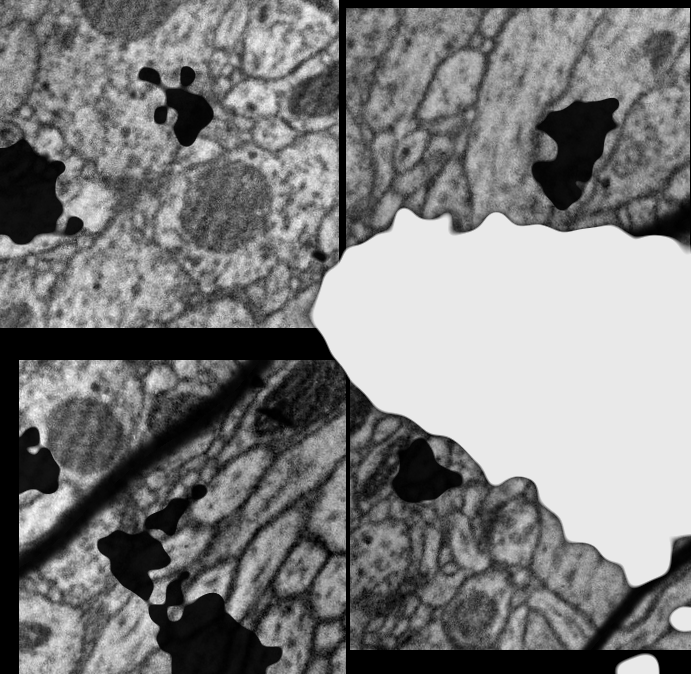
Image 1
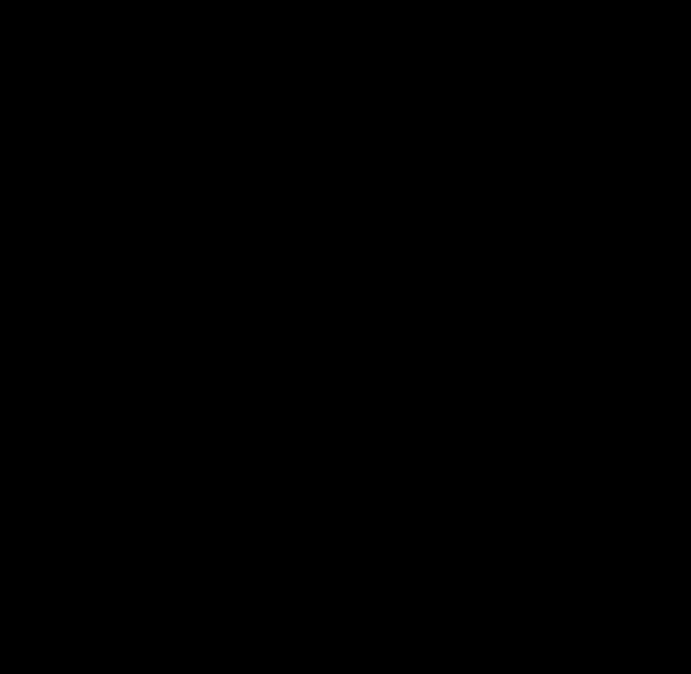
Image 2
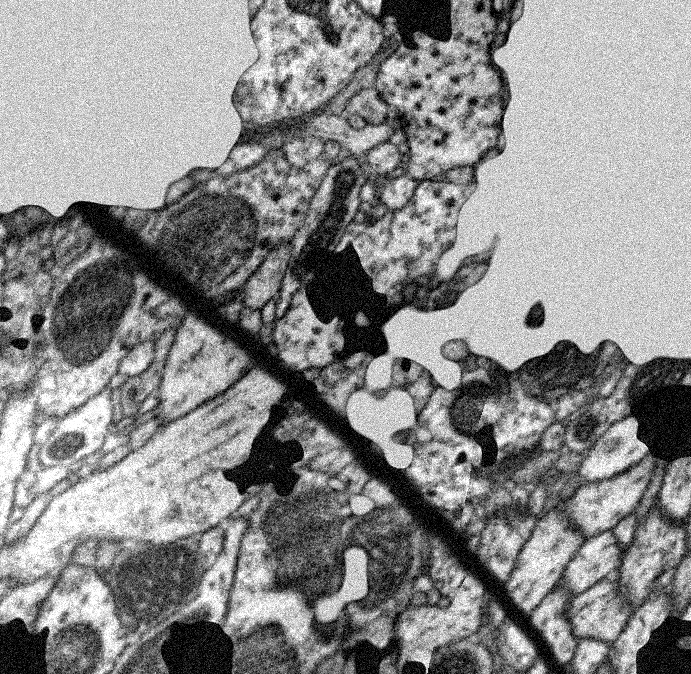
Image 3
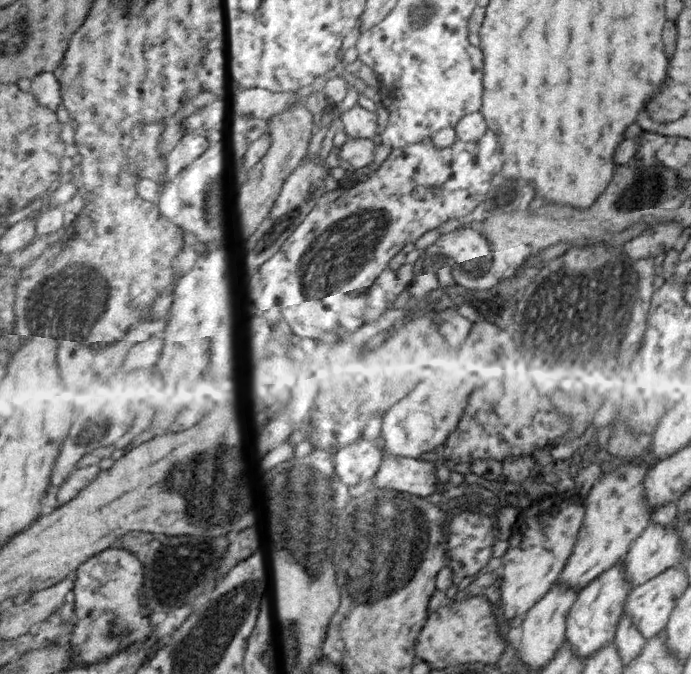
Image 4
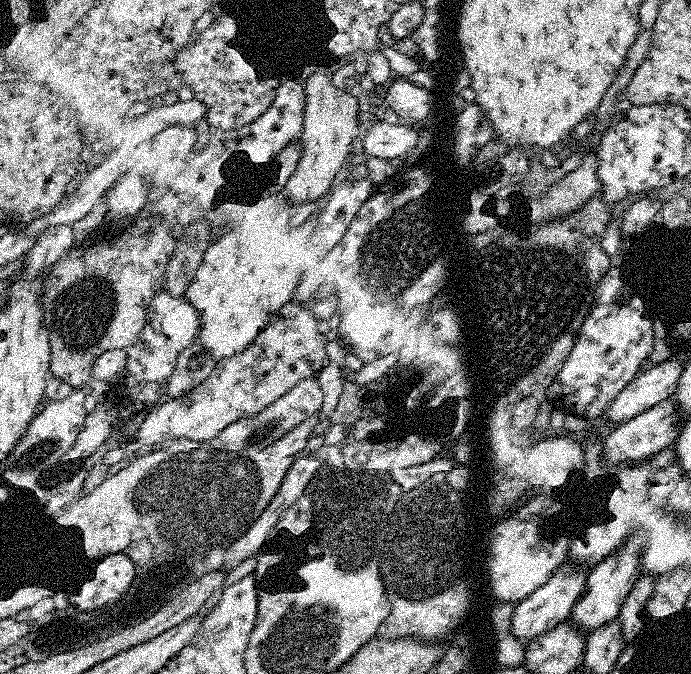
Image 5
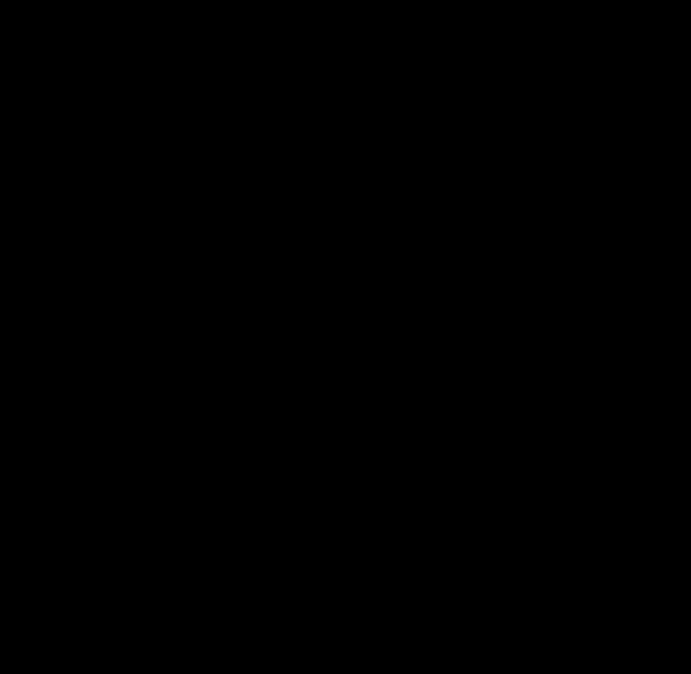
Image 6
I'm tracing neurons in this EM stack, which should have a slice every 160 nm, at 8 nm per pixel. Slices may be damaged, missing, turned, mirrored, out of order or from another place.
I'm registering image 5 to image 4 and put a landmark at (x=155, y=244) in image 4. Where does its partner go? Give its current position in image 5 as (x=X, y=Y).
(x=163, y=251)

